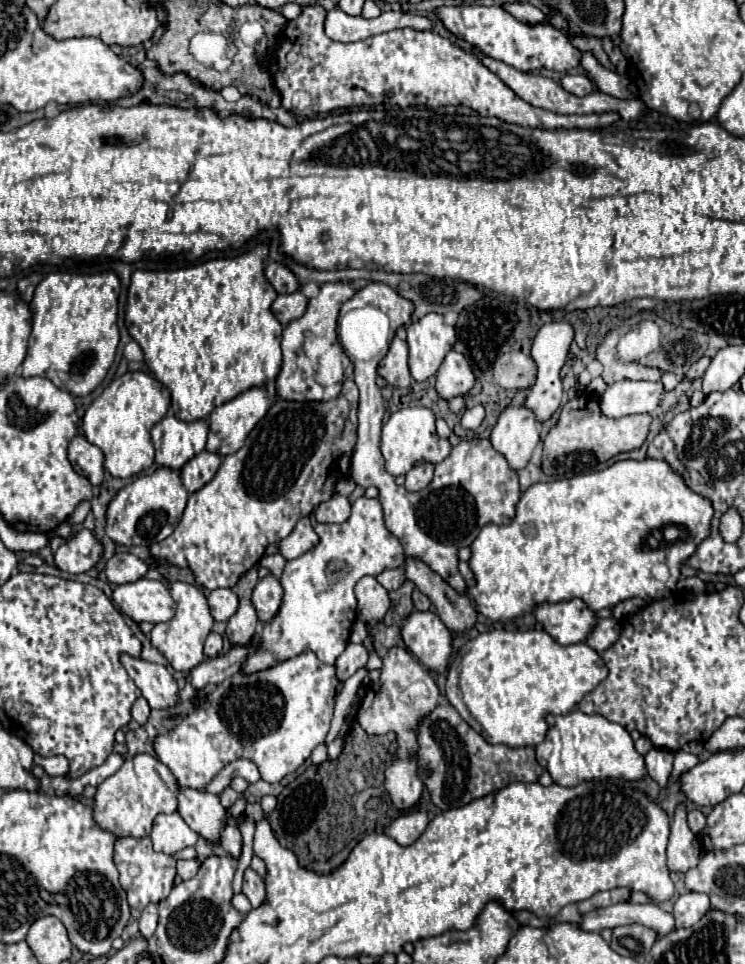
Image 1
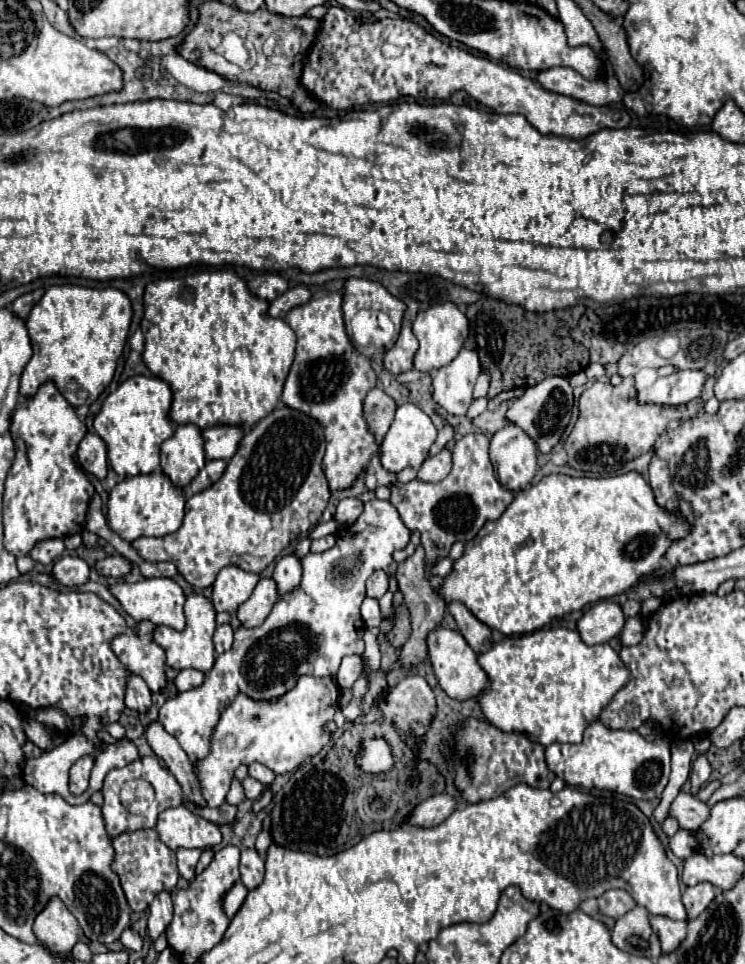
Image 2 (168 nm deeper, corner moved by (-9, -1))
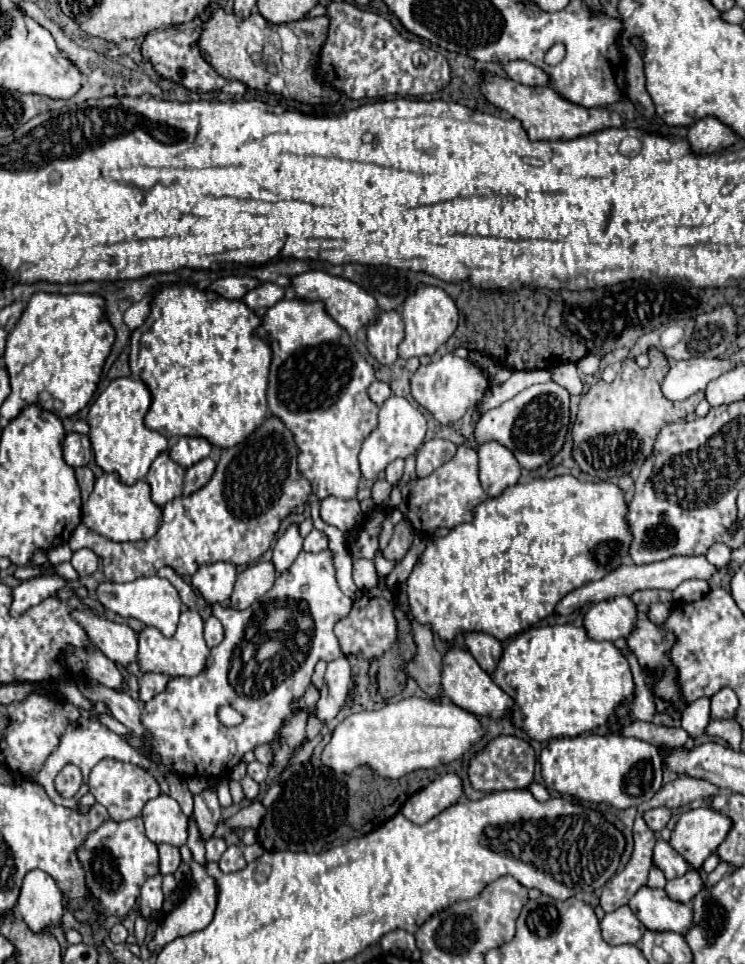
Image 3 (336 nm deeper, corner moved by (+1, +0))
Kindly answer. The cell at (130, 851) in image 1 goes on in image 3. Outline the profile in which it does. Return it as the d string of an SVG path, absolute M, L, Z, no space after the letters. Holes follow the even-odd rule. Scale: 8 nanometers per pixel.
M141 818L103 822L97 830L89 832L85 844L77 850L77 856L85 868L85 882L89 884L91 896L107 914L115 916L125 916L135 906L143 882L159 872L159 852L157 846L145 836Z

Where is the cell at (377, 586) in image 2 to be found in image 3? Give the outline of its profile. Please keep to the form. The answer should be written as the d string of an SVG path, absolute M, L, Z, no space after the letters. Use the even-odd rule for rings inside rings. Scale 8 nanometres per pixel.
M365 558L353 560L353 582L357 584L359 590L369 590L377 584L377 570L373 560Z

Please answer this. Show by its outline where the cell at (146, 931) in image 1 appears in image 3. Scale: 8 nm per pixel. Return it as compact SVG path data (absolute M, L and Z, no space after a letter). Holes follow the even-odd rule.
M157 874L157 876L151 876L149 880L145 880L145 884L141 886L141 914L145 918L153 916L157 910L161 910L161 904L163 904L163 890L161 890L161 880L163 876Z

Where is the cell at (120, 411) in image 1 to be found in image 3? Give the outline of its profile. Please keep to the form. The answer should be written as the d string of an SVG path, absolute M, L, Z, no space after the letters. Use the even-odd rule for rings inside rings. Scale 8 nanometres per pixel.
M117 378L99 394L99 398L91 404L87 424L89 424L89 440L93 446L95 462L103 472L113 472L119 476L123 484L135 484L147 476L151 462L165 450L169 450L169 442L159 432L149 430L143 424L143 418L151 406L149 388L141 380L133 378Z

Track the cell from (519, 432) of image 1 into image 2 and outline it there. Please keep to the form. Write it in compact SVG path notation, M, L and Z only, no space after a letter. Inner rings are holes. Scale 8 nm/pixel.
M507 425L493 435L489 457L499 481L511 491L529 485L537 471L535 441L519 425Z

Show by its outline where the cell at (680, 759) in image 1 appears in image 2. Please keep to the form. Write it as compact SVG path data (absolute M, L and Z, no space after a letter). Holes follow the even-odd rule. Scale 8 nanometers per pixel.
M681 791L671 803L671 813L679 819L681 827L689 831L697 831L703 825L703 821L707 821L709 807L703 801L691 797L689 793Z

